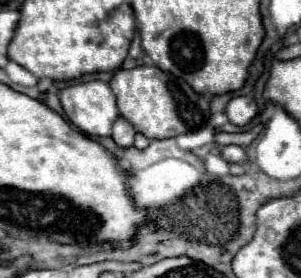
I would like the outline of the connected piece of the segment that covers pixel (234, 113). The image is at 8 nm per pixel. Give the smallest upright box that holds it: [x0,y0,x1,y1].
[225,97,257,127]

